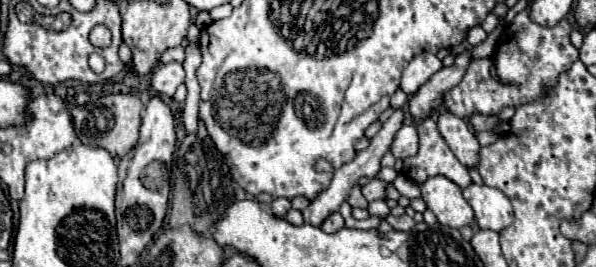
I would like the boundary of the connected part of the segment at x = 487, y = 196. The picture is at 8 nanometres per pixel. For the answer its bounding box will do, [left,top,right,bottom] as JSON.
[463,185,513,231]

